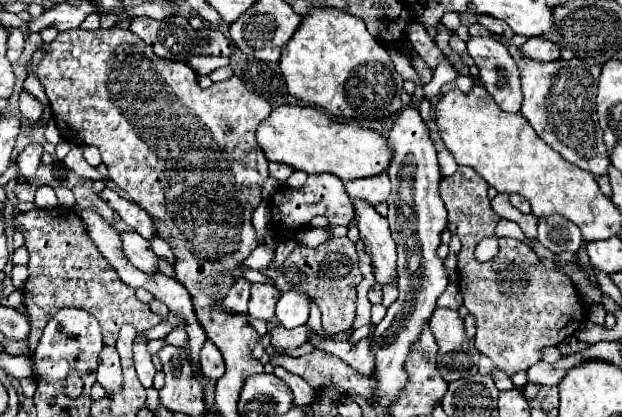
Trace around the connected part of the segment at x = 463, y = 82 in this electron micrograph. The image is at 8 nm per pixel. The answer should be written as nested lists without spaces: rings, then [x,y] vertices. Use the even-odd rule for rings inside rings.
[[[458,74],[458,80],[452,80],[452,82],[448,82],[446,86],[442,86],[442,94],[448,92],[450,88],[460,88],[462,92],[468,92],[468,88],[472,88],[472,86],[474,86],[474,82],[472,82],[470,76],[462,76],[462,74]]]

